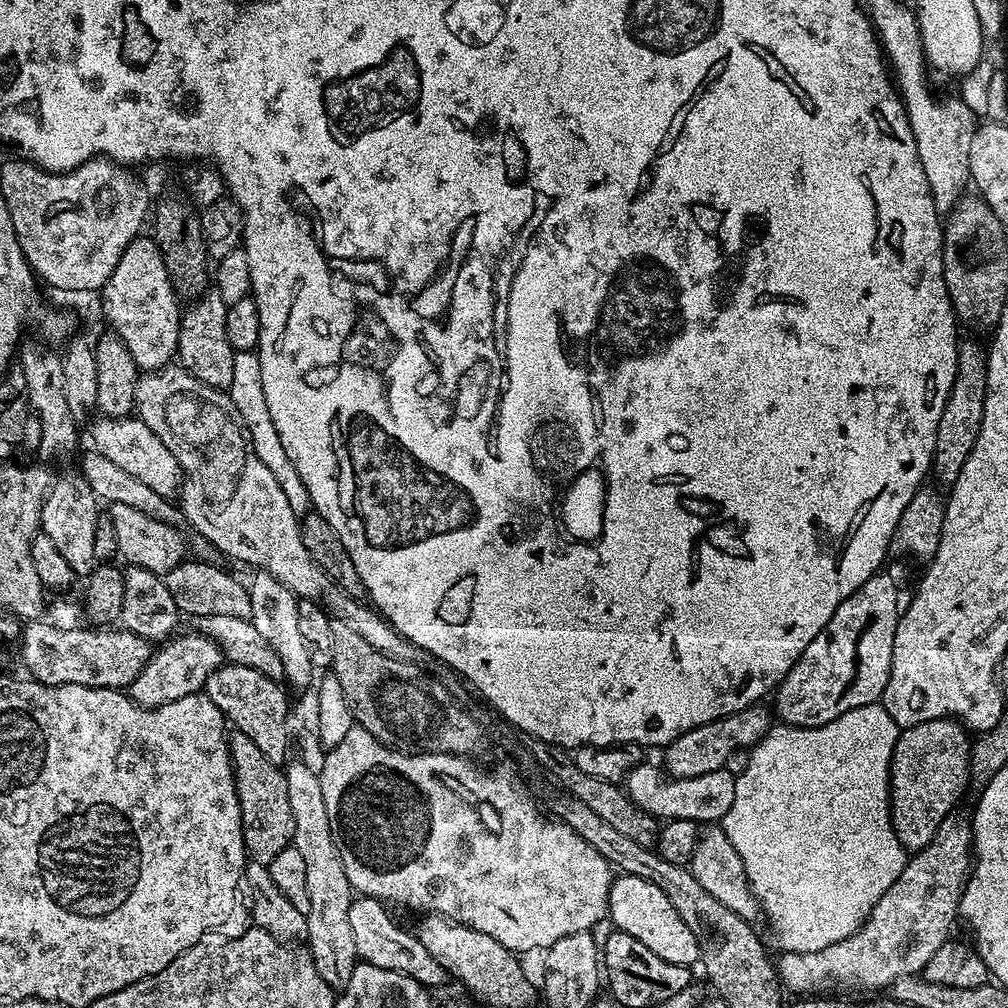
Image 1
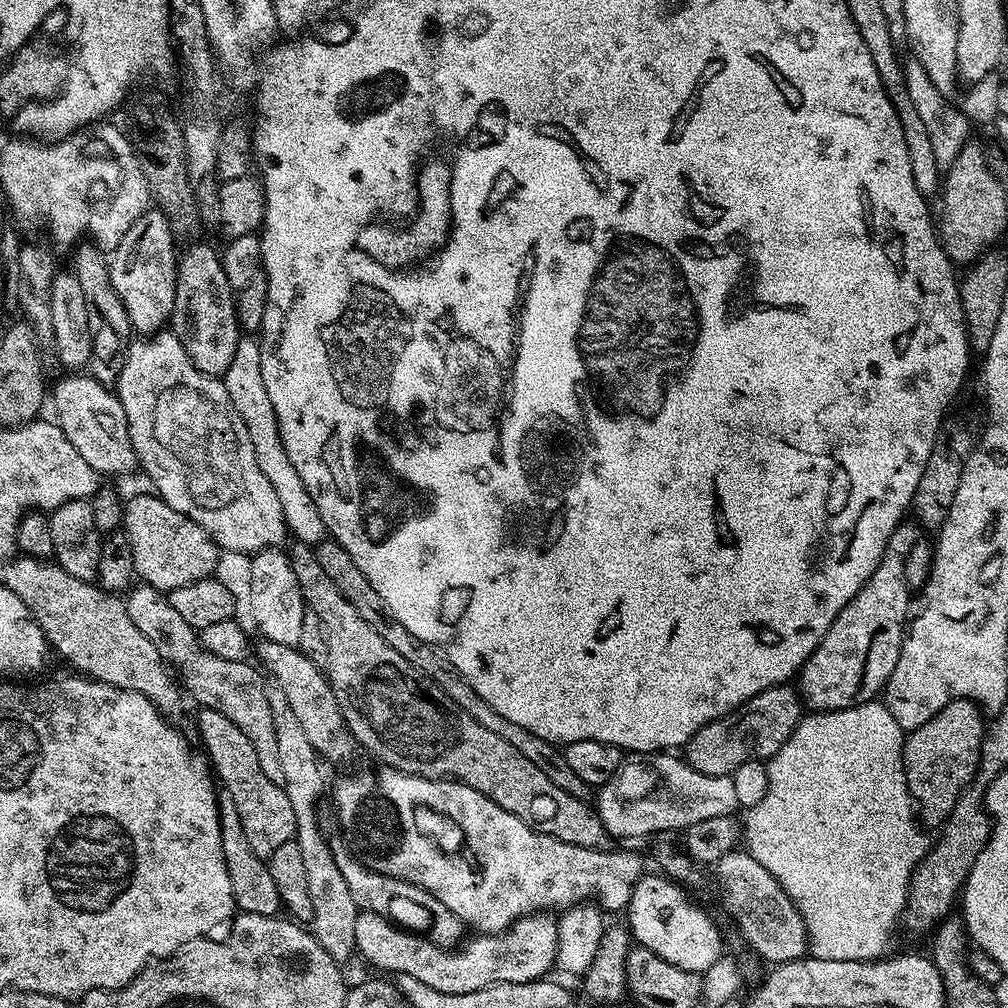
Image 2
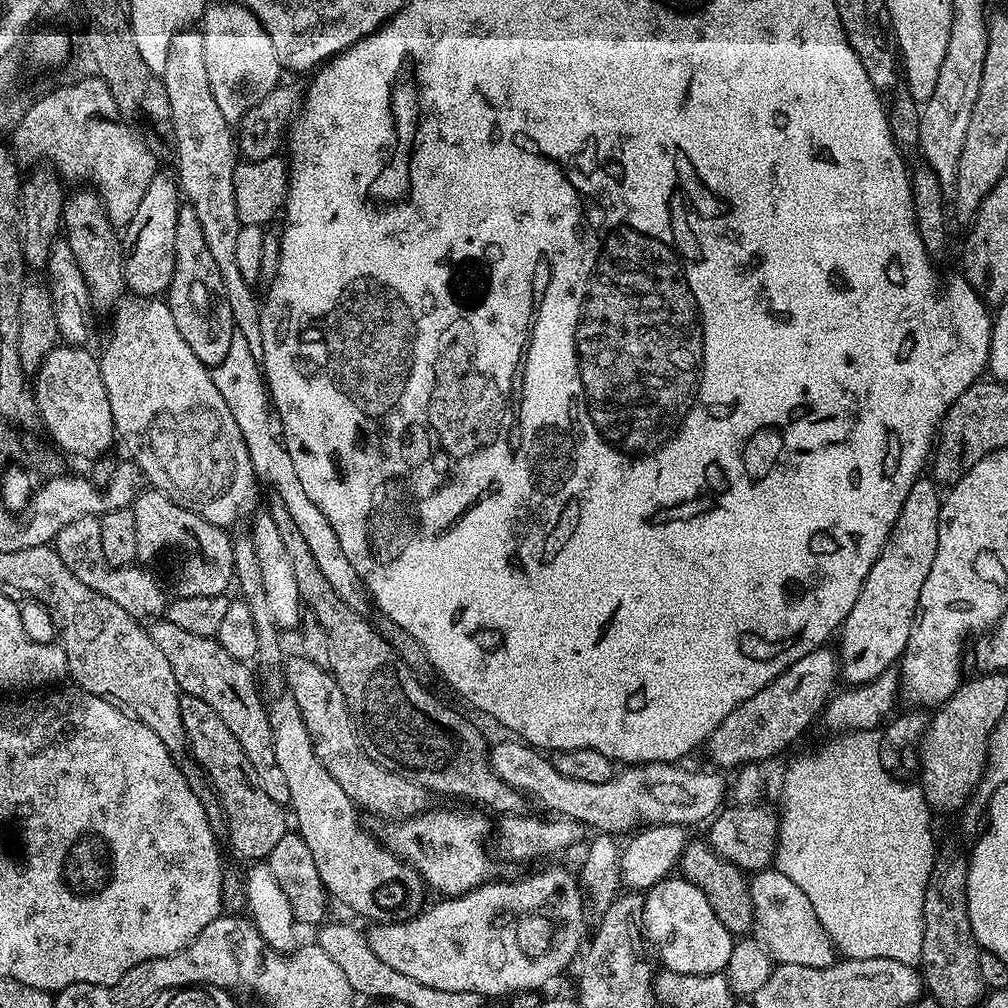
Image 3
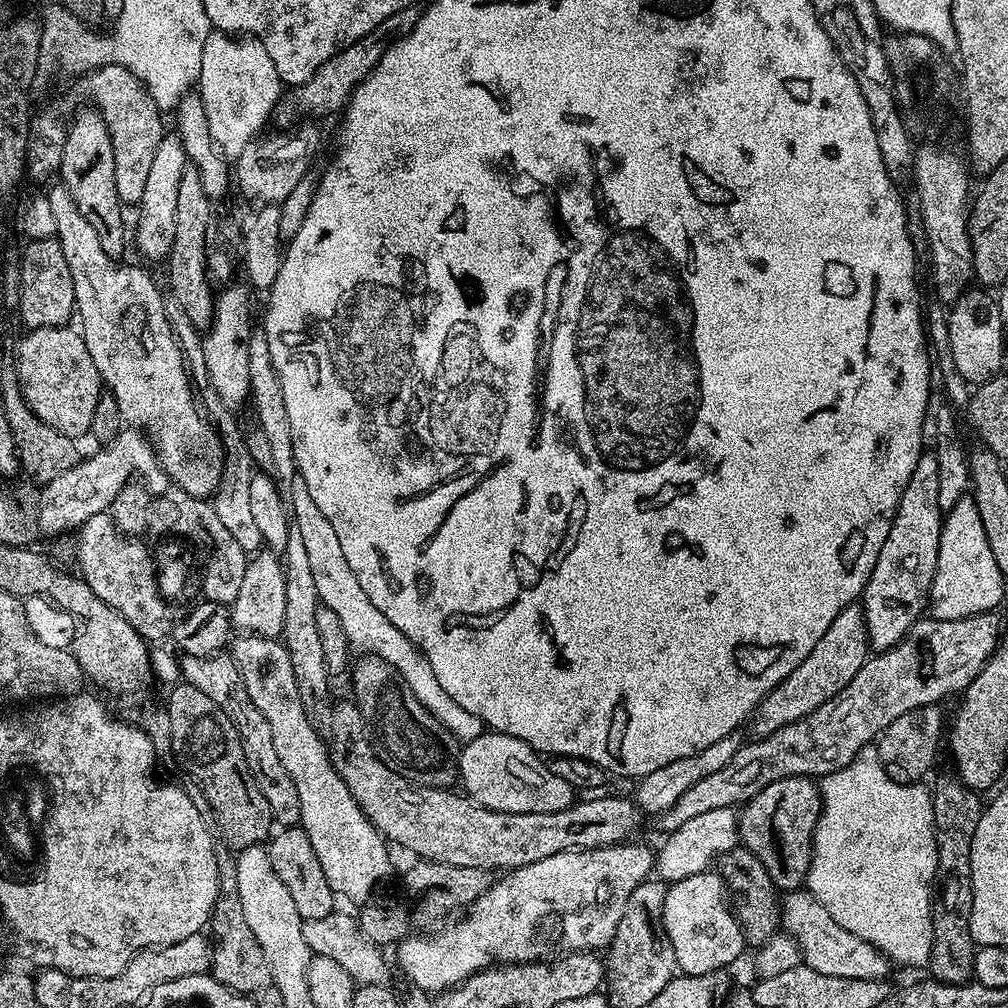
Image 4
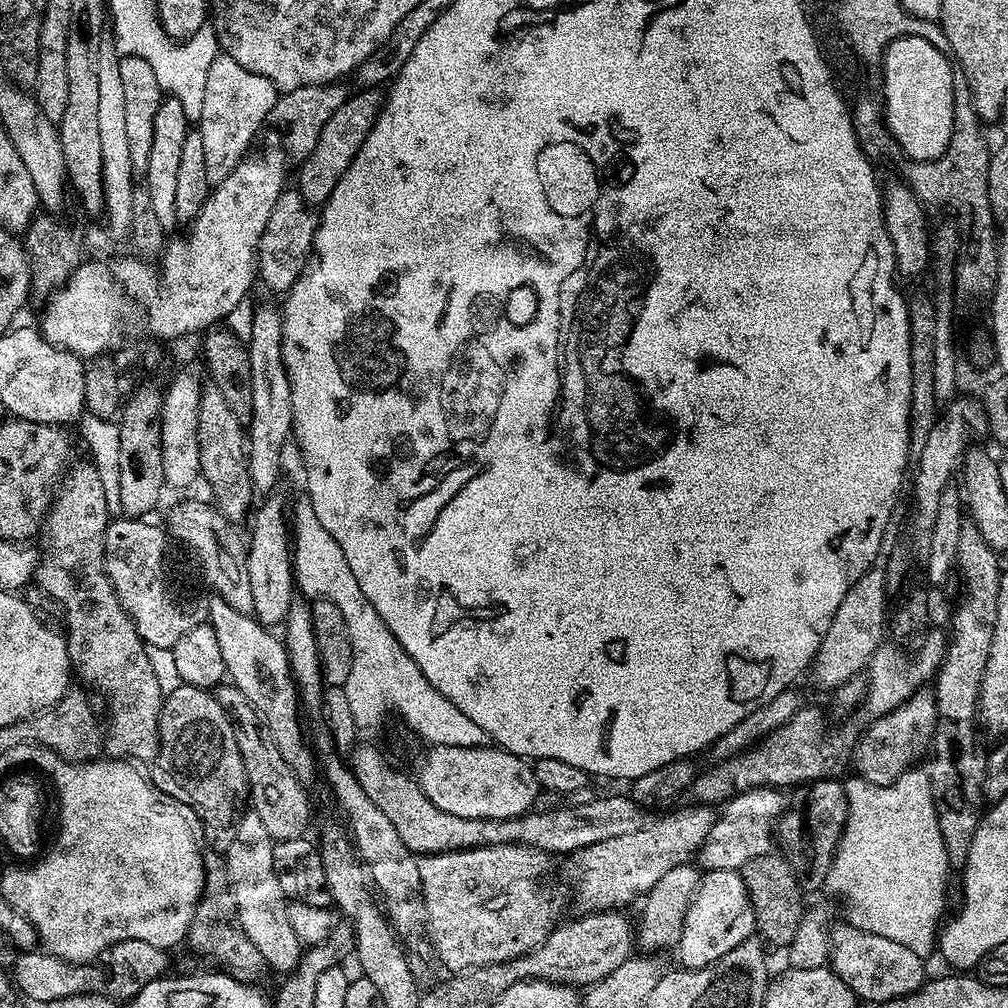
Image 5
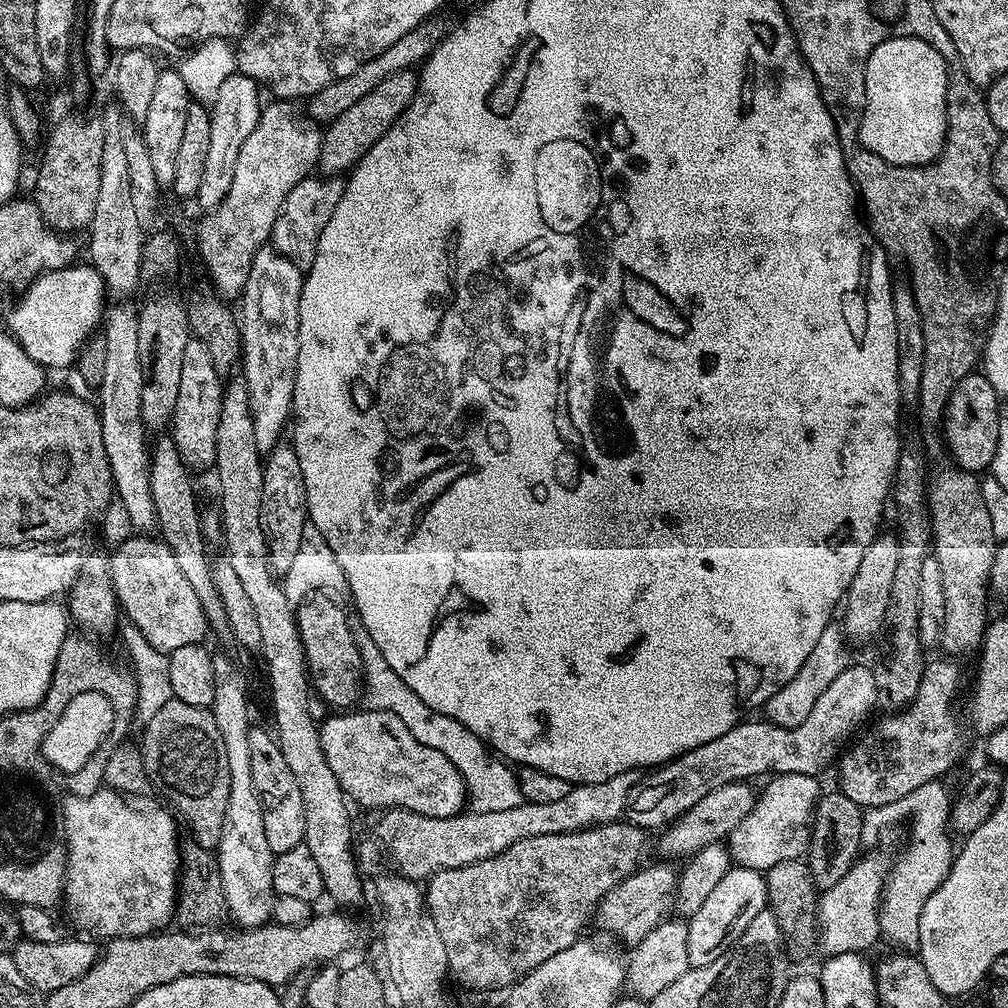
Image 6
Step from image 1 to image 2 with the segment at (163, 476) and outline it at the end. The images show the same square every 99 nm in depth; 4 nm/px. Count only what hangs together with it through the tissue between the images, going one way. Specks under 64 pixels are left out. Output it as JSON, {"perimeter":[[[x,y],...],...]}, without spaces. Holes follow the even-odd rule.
{"perimeter":[[[64,374],[53,388],[51,385],[50,408],[51,404],[56,411],[55,423],[59,424],[62,434],[70,438],[70,446],[74,446],[96,472],[108,477],[137,471],[136,451],[126,426],[126,410],[122,410],[122,402],[115,391],[97,382],[90,374]]]}

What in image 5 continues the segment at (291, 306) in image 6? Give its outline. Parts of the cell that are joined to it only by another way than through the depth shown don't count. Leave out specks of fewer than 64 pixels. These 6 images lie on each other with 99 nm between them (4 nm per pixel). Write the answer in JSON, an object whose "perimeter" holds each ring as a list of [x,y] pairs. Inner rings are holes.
{"perimeter":[[[256,304],[254,308],[254,322],[250,330],[250,338],[246,342],[250,362],[251,389],[253,390],[253,412],[246,425],[246,447],[249,468],[249,478],[253,489],[257,493],[268,494],[280,480],[280,467],[284,464],[283,444],[289,443],[293,435],[292,430],[292,391],[290,378],[282,358],[282,312],[272,304]]]}

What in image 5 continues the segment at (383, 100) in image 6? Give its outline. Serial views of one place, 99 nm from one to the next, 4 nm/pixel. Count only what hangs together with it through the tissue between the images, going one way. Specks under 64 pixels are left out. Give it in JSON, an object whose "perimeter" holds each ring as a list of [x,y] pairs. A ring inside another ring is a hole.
{"perimeter":[[[360,90],[357,93],[357,96],[356,93],[349,95],[348,100],[342,102],[342,106],[334,110],[334,114],[330,114],[330,122],[322,126],[322,134],[318,134],[318,143],[314,150],[310,150],[306,159],[299,161],[300,173],[296,176],[294,188],[310,206],[323,206],[330,198],[330,194],[334,194],[334,186],[338,186],[350,162],[354,162],[358,150],[362,150],[362,142],[366,142],[376,120],[376,113],[382,107],[382,96],[379,91]]]}

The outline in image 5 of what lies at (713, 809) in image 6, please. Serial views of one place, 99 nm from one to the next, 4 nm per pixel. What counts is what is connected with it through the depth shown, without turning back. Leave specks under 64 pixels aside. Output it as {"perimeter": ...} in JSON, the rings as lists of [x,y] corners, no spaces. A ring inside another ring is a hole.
{"perimeter":[[[691,807],[674,812],[654,824],[645,823],[644,827],[639,828],[634,834],[618,834],[618,838],[606,838],[606,842],[598,842],[594,846],[586,846],[571,853],[567,857],[568,880],[576,884],[576,912],[587,914],[627,909],[626,906],[631,900],[639,901],[647,896],[654,882],[658,882],[658,878],[664,877],[668,871],[674,870],[674,866],[689,863],[706,842],[717,818],[717,813],[711,807]]]}

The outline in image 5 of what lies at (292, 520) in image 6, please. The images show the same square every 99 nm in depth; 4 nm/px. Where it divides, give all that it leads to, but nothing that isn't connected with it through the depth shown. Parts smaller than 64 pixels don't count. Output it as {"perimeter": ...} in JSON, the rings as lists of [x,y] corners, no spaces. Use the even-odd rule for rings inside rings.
{"perimeter":[[[269,495],[265,499],[269,500],[260,509],[255,509],[250,520],[253,524],[252,537],[249,535],[246,540],[250,591],[254,594],[254,615],[265,626],[279,625],[290,610],[294,597],[290,516],[289,513],[288,516],[284,513],[283,498],[276,495]]]}

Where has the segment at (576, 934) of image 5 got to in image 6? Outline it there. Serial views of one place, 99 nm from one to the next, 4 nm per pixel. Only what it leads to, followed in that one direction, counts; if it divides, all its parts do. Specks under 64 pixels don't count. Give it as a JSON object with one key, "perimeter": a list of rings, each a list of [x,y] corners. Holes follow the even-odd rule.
{"perimeter":[[[660,862],[664,864],[652,864],[641,866],[636,869],[632,875],[627,876],[622,882],[618,882],[618,886],[614,886],[614,890],[610,890],[602,898],[602,902],[596,907],[594,913],[595,919],[600,919],[600,924],[608,932],[613,932],[617,936],[617,941],[625,940],[628,946],[635,946],[638,942],[642,942],[642,938],[646,938],[646,934],[650,934],[650,930],[654,930],[654,926],[658,926],[661,920],[665,919],[673,911],[676,903],[676,882],[678,879],[677,869],[672,869],[668,862]]]}

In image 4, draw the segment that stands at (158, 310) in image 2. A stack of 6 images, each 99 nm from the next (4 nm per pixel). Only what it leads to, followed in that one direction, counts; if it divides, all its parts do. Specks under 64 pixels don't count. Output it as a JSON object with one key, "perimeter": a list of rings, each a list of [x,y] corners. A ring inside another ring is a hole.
{"perimeter":[[[166,134],[154,150],[154,159],[146,177],[146,186],[142,189],[142,198],[138,205],[140,217],[136,220],[136,248],[148,260],[167,261],[170,246],[174,246],[174,209],[178,203],[178,186],[182,183],[182,170],[186,170],[189,160],[183,144],[176,134]]]}

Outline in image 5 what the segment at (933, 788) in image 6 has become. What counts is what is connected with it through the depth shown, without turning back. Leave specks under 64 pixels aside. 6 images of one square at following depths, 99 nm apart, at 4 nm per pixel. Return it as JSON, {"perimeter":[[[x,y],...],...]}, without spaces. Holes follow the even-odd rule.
{"perimeter":[[[906,771],[893,784],[886,786],[852,778],[844,784],[844,793],[848,799],[848,817],[830,866],[827,891],[832,891],[844,903],[847,923],[870,934],[882,934],[882,938],[899,942],[901,946],[914,950],[914,954],[931,957],[938,944],[950,865],[946,842],[942,842],[942,830],[938,830],[938,814],[934,810],[927,771]]]}

